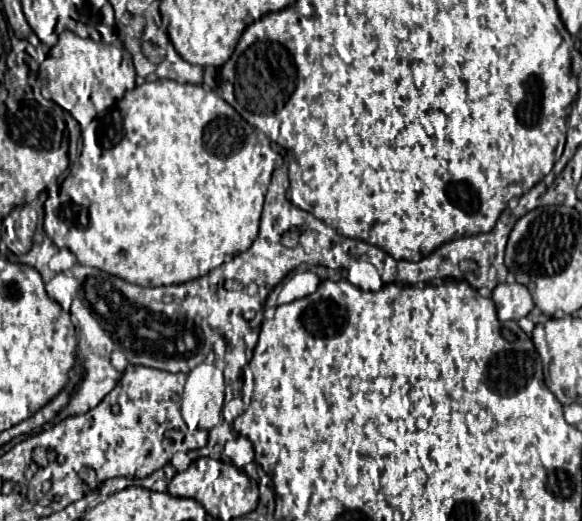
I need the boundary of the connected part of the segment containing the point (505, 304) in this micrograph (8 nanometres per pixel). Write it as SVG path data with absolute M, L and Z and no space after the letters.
M514 282L514 284L498 284L492 290L492 300L498 310L498 318L502 322L506 320L520 320L530 314L534 308L532 296L526 286Z

